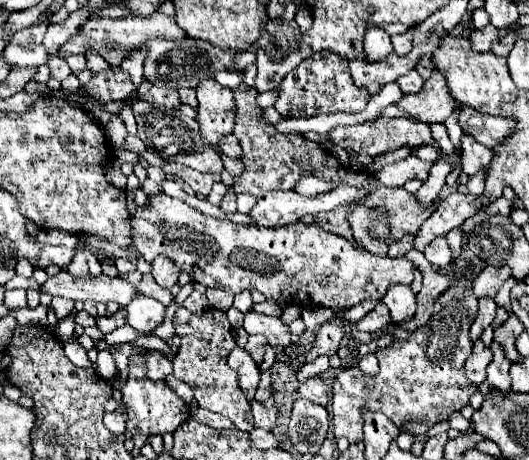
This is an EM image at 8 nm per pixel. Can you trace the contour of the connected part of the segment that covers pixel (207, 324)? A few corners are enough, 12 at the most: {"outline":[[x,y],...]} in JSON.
{"outline":[[180,308],[174,376],[200,408],[254,428],[226,364],[236,346],[226,314]]}

